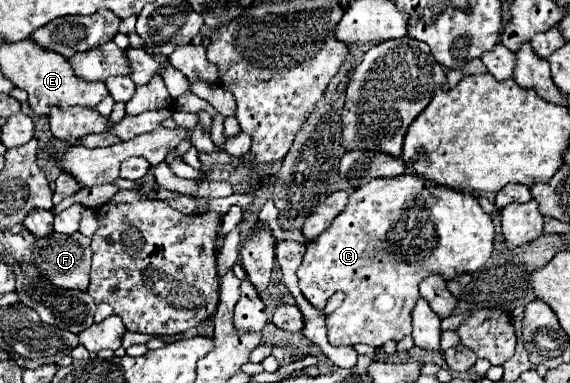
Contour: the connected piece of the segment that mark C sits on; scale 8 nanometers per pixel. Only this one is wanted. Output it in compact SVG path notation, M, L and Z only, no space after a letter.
M416 173L382 179L376 177L358 187L350 195L346 209L332 221L332 225L318 239L306 245L306 255L298 269L298 285L302 295L318 311L324 311L328 297L336 291L346 295L344 303L334 313L326 315L328 341L332 345L366 343L378 349L390 339L400 341L404 335L412 333L410 313L420 297L418 283L426 275L442 273L444 279L452 279L460 273L478 271L492 255L492 241L492 217L480 207L474 195L436 185Z

